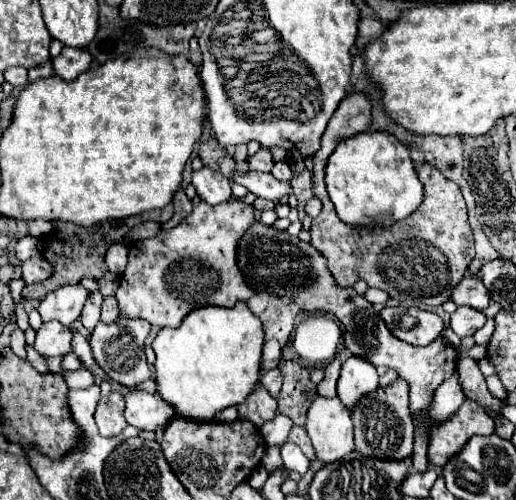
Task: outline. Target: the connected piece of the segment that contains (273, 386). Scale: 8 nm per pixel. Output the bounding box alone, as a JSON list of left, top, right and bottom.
[261,369,283,397]

